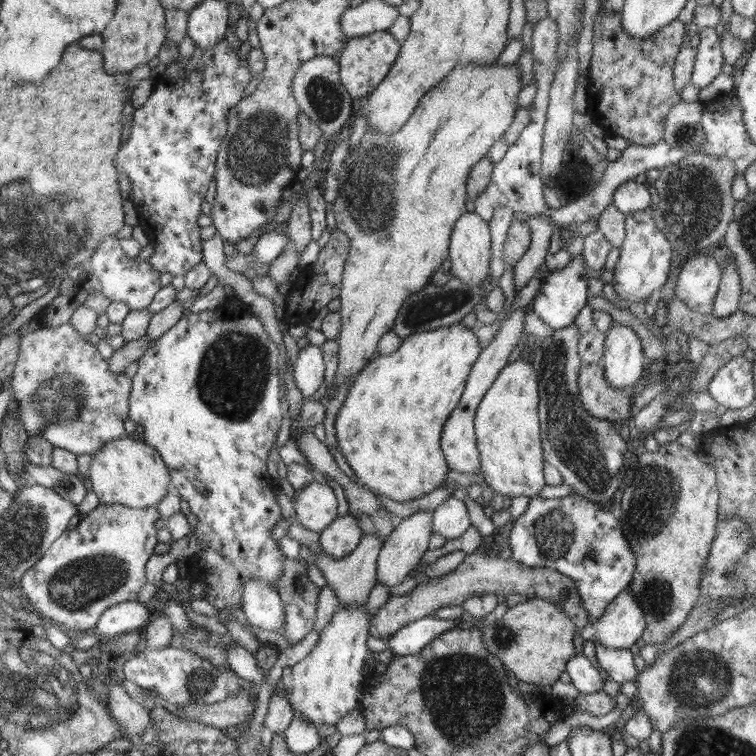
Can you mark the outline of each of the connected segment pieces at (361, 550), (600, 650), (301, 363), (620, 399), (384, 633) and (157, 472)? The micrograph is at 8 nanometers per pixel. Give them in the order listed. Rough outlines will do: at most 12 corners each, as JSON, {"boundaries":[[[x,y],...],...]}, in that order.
{"boundaries":[[[361,535],[341,559],[313,553],[342,607],[365,605],[383,542]],[[598,641],[595,654],[608,676],[622,684],[639,672],[631,649],[613,649]],[[298,350],[294,381],[312,398],[325,380],[323,350]],[[601,363],[581,364],[582,408],[610,423],[632,418],[631,392],[610,386]],[[485,552],[390,596],[369,622],[389,640],[416,619],[482,594],[557,603],[589,622],[571,578]],[[143,440],[108,441],[87,478],[102,504],[155,507],[172,489]]]}

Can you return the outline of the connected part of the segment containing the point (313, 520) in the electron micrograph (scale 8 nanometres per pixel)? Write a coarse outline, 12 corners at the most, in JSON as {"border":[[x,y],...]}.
{"border":[[313,481],[298,492],[297,522],[319,533],[337,517],[329,485]]}

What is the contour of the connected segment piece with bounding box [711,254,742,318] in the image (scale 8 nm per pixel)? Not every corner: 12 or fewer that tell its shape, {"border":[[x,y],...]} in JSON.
{"border":[[735,258],[721,274],[713,311],[716,318],[739,309],[741,278]]}

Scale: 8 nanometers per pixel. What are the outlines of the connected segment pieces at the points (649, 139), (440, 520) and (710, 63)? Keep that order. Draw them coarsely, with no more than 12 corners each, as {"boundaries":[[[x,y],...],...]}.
{"boundaries":[[[686,16],[633,39],[593,27],[586,115],[631,145],[664,140],[681,100]],[[449,497],[433,512],[433,533],[447,540],[469,526],[464,501]],[[715,27],[698,32],[691,83],[708,86],[725,64]]]}

